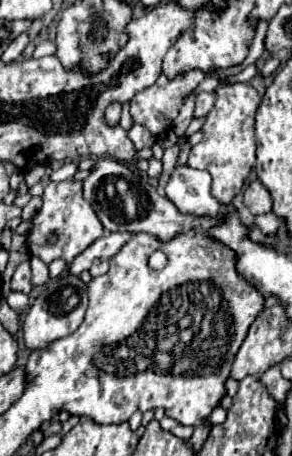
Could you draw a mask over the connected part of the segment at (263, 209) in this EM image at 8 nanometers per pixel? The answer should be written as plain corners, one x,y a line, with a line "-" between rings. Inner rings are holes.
253,181
245,189
245,207
253,215
265,215
265,213
271,213
273,211
271,193
261,185
261,181

